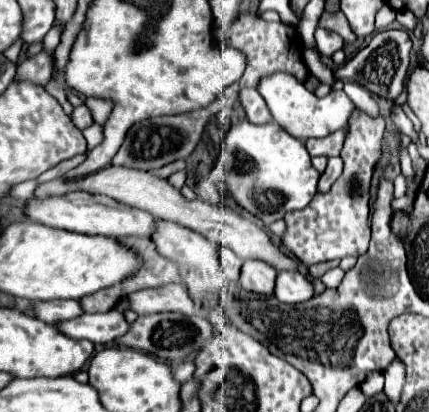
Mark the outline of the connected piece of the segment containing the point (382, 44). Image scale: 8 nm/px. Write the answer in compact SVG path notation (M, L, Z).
M404 29L380 31L362 51L358 51L344 67L340 67L336 75L342 81L352 81L366 87L370 93L382 99L396 101L406 87L406 77L410 75L410 51L412 51L412 41L408 31Z

